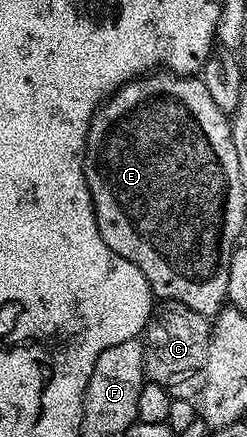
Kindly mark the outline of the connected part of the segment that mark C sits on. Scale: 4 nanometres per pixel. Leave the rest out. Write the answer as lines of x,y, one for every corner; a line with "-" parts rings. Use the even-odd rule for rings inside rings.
168,302
164,307
167,307
164,311
156,310
152,314
141,339
143,373
150,382
167,388
172,399
194,400
203,390
211,323
208,316
189,309
189,305

